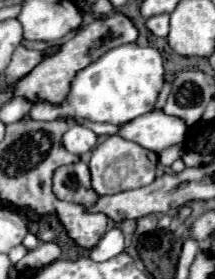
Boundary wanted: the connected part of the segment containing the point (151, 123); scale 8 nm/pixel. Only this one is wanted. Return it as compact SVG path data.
M153 110L149 114L143 114L135 120L131 120L129 124L121 126L121 136L125 140L137 142L139 146L153 150L153 152L161 152L169 146L181 144L185 140L185 132L189 128L185 126L185 122L177 116L169 116L163 110Z

